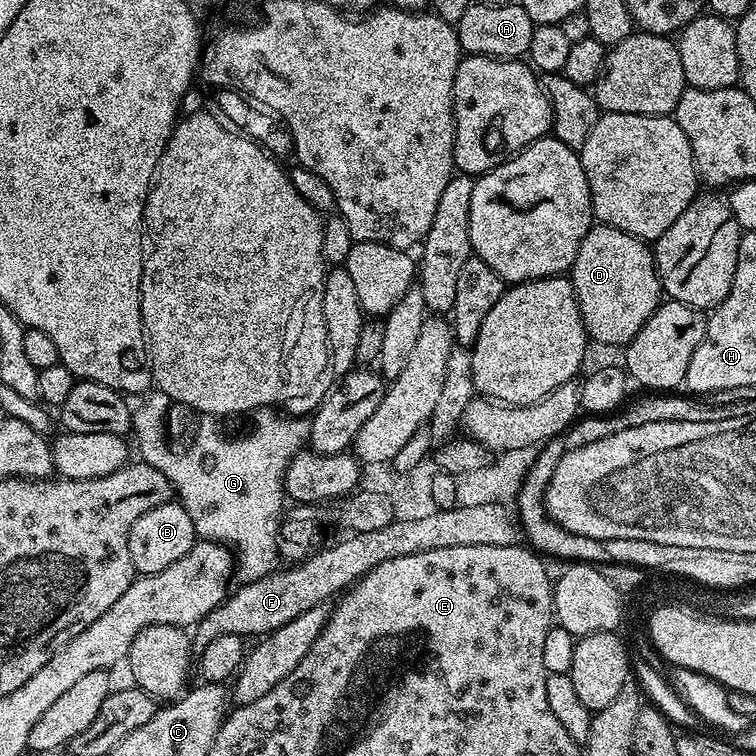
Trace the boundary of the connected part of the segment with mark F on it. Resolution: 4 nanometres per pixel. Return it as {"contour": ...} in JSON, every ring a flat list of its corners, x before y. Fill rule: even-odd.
{"contour":[[502,503,429,510,424,517,414,515,408,521,395,519,380,530,353,532,344,537,345,540,321,552,313,551,303,560,284,566,288,568,281,567,269,576,237,587,236,593,233,591,195,625,195,647,202,649,222,634,263,638,286,626,300,614,305,614,311,607,339,597,366,573,374,570,374,566,382,566,382,562,390,562,390,558,406,558,406,554,442,550,442,546,517,546,522,540,522,529,517,513,507,503]]}

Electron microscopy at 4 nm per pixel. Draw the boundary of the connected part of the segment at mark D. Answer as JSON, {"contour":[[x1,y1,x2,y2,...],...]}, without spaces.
{"contour":[[593,223,586,238,582,238,570,279,584,328,595,343,597,340,600,344,628,345,662,302,653,249,645,241,608,224]]}

